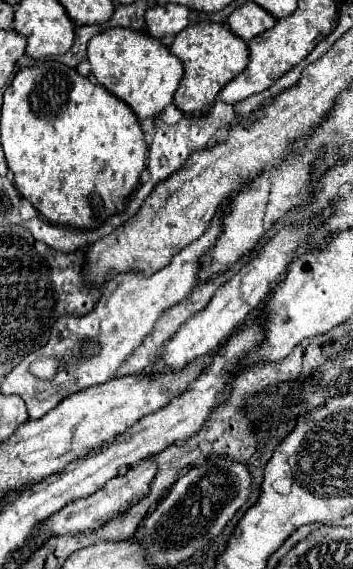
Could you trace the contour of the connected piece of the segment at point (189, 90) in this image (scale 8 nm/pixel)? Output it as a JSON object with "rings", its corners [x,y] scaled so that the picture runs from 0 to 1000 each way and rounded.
{"rings":[[[558,39],[547,46],[530,46],[496,63],[479,88],[518,109],[524,120],[524,134],[496,162],[496,186],[524,200],[558,200],[598,186],[620,158],[683,123],[694,123],[705,109],[700,77],[677,70],[643,46],[603,39]]]}

